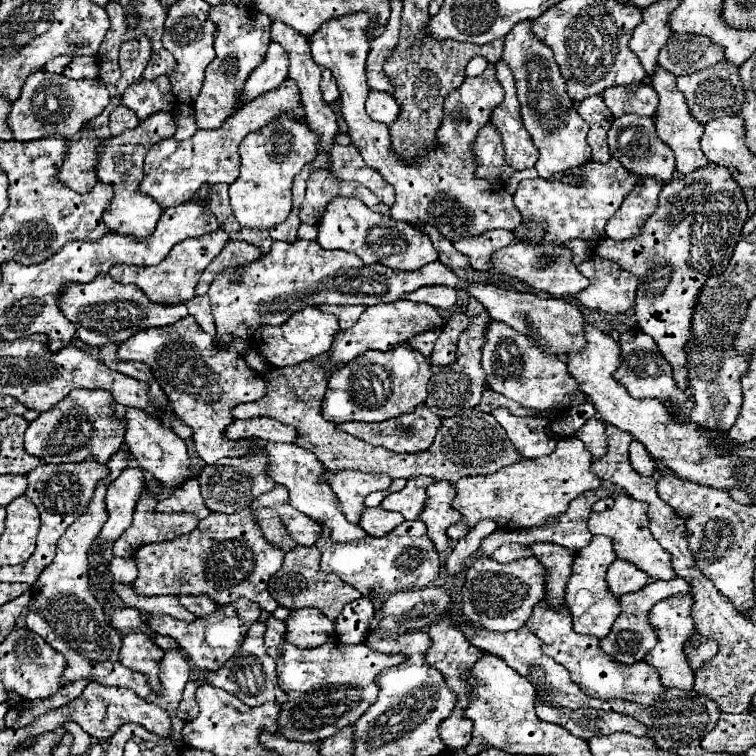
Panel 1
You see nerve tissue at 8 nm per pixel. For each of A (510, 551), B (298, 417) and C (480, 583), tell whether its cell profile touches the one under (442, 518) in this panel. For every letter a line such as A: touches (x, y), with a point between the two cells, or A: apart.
A: apart
B: touches (444, 480)
C: apart

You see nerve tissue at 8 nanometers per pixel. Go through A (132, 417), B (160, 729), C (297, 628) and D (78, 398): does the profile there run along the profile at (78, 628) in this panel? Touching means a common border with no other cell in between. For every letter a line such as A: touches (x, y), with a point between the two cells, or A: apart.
A: touches (130, 451)
B: touches (141, 699)
C: apart
D: touches (114, 453)

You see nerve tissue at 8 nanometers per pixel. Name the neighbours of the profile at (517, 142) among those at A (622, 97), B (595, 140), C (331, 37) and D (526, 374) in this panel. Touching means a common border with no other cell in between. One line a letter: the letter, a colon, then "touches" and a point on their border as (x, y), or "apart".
A: apart
B: apart
C: touches (503, 91)
D: apart

